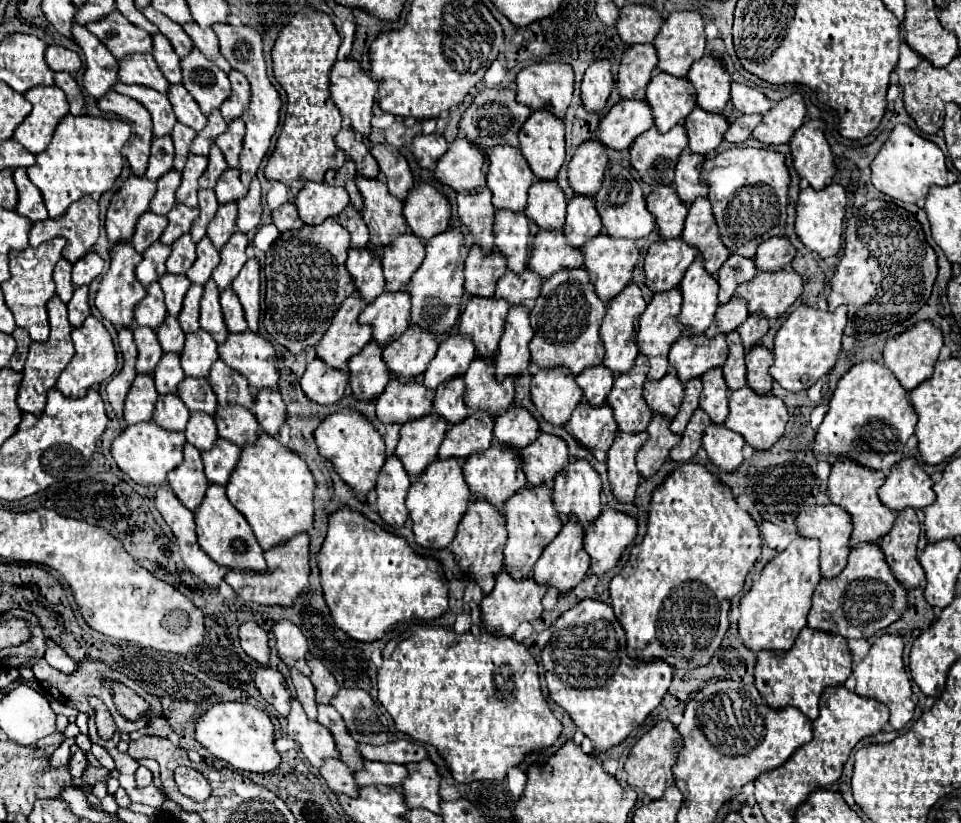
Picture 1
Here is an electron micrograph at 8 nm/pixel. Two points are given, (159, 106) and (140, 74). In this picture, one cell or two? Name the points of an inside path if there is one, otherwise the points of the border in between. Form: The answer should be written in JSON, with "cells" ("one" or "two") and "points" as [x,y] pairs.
{"cells":"two","points":[[119,82],[130,85],[144,85],[144,87],[149,87],[150,89],[155,89],[160,93],[167,94]]}

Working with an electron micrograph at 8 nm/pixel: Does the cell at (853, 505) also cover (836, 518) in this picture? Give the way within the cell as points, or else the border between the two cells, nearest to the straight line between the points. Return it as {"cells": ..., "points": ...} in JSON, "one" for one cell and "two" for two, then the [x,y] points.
{"cells":"two","points":[[828,501],[844,509],[844,511],[849,515],[849,520],[852,520],[852,534],[849,534],[848,541],[848,547],[850,551]]}

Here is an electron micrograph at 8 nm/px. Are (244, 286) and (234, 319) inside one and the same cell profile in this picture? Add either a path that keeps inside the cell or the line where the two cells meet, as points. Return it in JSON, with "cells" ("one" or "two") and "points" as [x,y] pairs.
{"cells":"two","points":[[231,286],[231,288],[236,292],[238,299],[240,300],[241,308],[244,310],[244,317],[247,323],[247,328]]}

